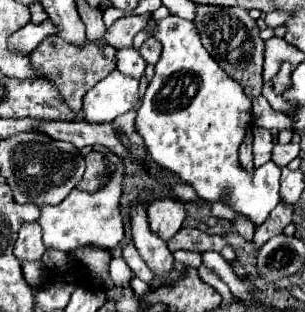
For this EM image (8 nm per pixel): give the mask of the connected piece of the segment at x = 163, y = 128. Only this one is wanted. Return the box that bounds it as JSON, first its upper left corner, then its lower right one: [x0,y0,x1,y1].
[136,16,280,226]

